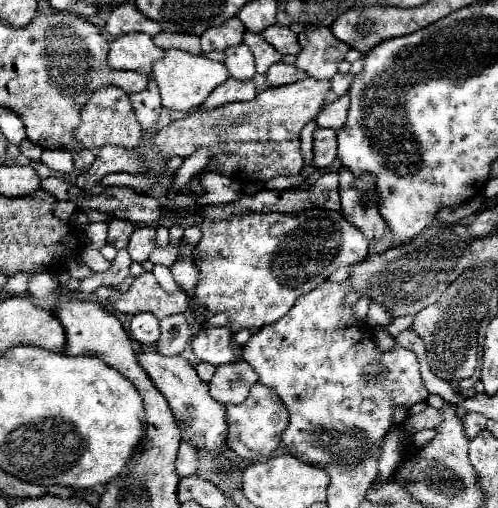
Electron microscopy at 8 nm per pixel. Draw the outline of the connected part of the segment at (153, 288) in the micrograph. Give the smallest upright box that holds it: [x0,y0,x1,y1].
[109,272,189,320]

